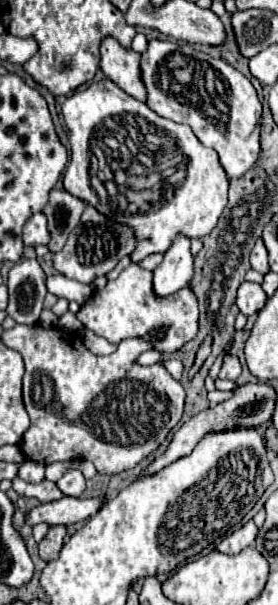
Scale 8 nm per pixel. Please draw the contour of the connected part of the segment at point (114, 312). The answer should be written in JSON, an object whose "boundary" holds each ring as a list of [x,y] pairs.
{"boundary":[[[129,264],[119,278],[107,282],[107,286],[95,292],[77,312],[77,320],[97,336],[107,338],[109,342],[121,342],[125,338],[143,336],[149,338],[149,330],[157,326],[169,326],[163,340],[155,342],[155,350],[159,352],[175,352],[187,340],[191,340],[197,332],[197,300],[191,296],[191,288],[183,288],[183,292],[175,292],[175,296],[167,296],[167,300],[155,300],[151,288],[153,272],[143,270],[139,264]]]}

